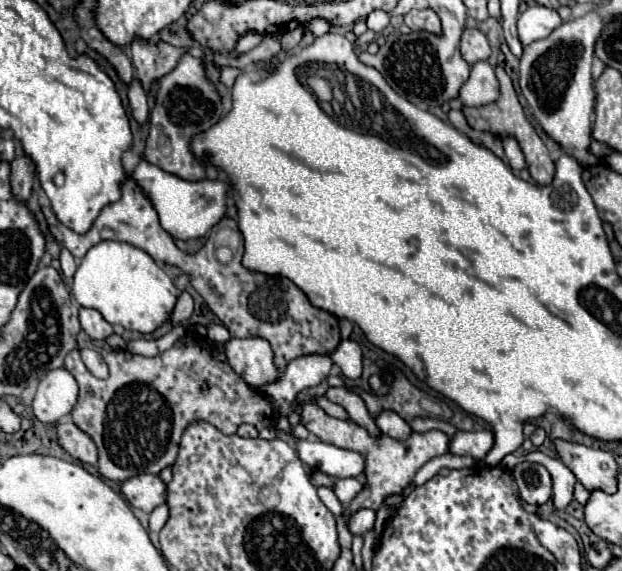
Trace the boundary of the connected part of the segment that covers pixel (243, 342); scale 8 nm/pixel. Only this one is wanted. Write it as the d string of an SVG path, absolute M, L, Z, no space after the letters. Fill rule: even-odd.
M231 338L225 344L229 366L251 386L259 388L277 378L273 350L263 338Z

